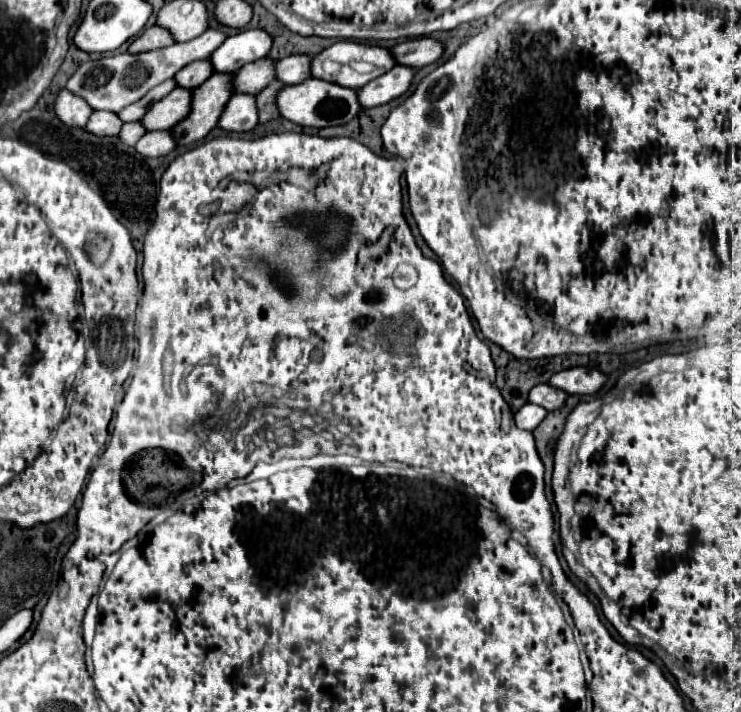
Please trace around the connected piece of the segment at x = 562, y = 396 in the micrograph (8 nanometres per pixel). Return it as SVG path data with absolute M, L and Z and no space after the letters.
M538 384L530 390L530 396L528 396L528 402L534 402L538 406L544 406L546 410L556 410L560 406L564 406L568 394L560 388L554 388L550 384Z

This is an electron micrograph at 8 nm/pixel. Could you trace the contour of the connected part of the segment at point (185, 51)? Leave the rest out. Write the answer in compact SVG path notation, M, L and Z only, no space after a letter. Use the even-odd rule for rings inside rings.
M208 28L202 36L188 40L188 42L176 42L168 48L152 50L152 52L142 52L142 54L114 54L114 56L104 56L92 62L82 64L74 76L68 80L66 88L72 90L74 94L82 96L94 110L110 110L110 112L120 112L124 106L138 102L148 90L152 90L156 84L162 84L168 78L174 78L178 70L188 66L190 62L196 60L206 60L212 56L212 52L226 40L226 34Z

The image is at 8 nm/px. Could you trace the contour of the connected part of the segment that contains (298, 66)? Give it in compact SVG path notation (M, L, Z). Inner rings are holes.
M292 54L288 58L282 58L276 64L278 80L282 80L284 84L298 84L306 78L312 78L310 64L312 64L312 56L308 54Z

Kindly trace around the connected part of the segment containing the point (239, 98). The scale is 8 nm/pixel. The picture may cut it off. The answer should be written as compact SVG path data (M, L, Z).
M234 94L226 104L222 118L218 122L218 126L228 132L248 132L256 124L258 124L258 106L254 94Z

